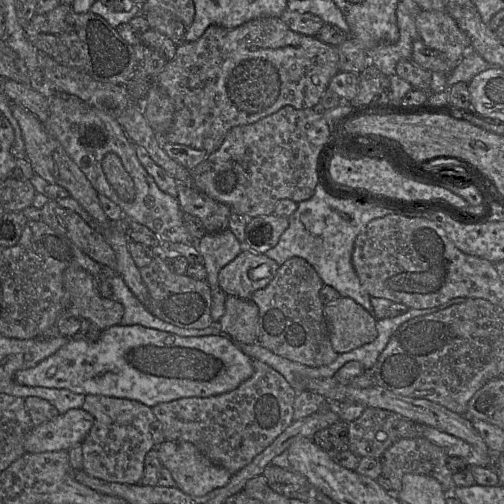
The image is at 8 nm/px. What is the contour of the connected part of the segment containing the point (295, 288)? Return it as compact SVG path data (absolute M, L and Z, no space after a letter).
M301 257L282 264L269 284L255 291L251 300L259 308L257 343L283 358L310 367L332 363L338 357L333 349L320 291L324 282L314 267Z

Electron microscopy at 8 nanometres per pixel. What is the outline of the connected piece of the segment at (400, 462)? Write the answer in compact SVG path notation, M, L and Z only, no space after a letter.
M424 437L399 438L393 443L380 458L382 463L382 476L388 480L392 491L398 493L402 489L402 479L406 474L420 474L436 479L446 494L452 493L454 489L453 473L448 467L448 455L436 444Z

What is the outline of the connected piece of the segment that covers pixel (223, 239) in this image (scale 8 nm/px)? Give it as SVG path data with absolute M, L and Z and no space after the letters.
M229 228L207 233L196 242L196 247L203 257L203 264L207 271L206 281L211 290L220 287L218 275L220 270L238 256L241 243Z

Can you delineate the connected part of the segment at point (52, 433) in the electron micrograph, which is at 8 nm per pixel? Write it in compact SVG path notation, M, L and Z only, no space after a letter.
M82 408L70 409L63 414L57 415L50 421L33 426L24 437L24 449L28 453L68 451L75 445L81 445L93 423L94 417Z

